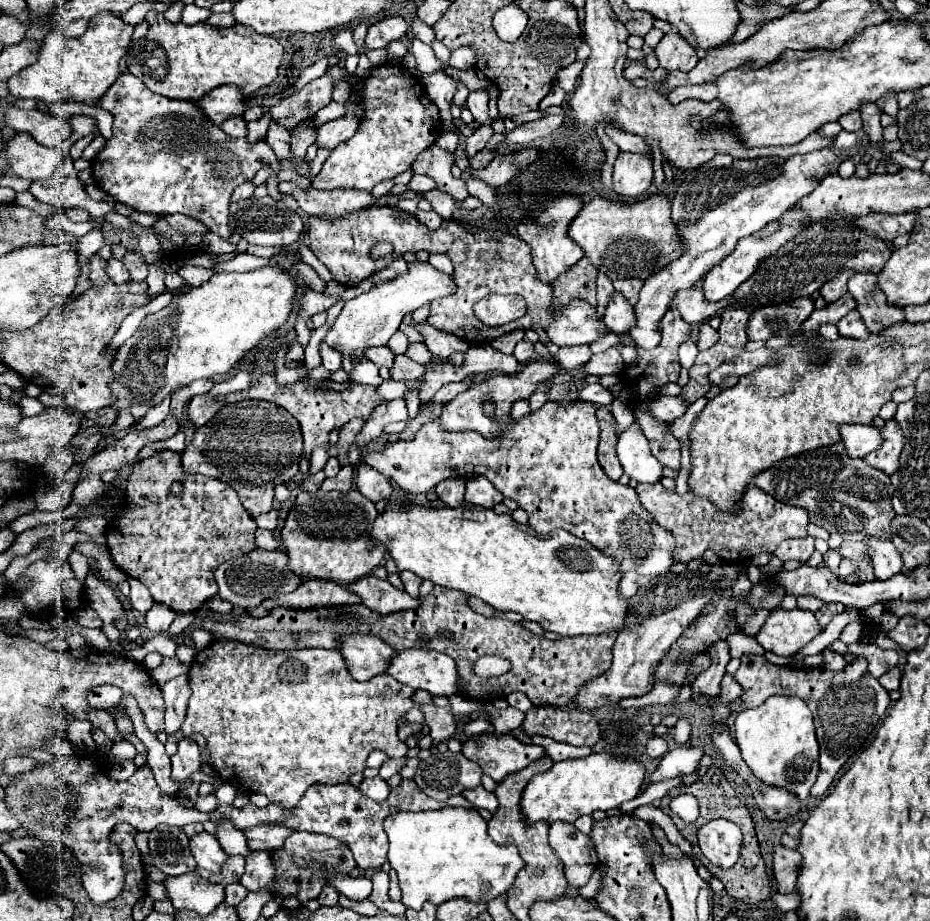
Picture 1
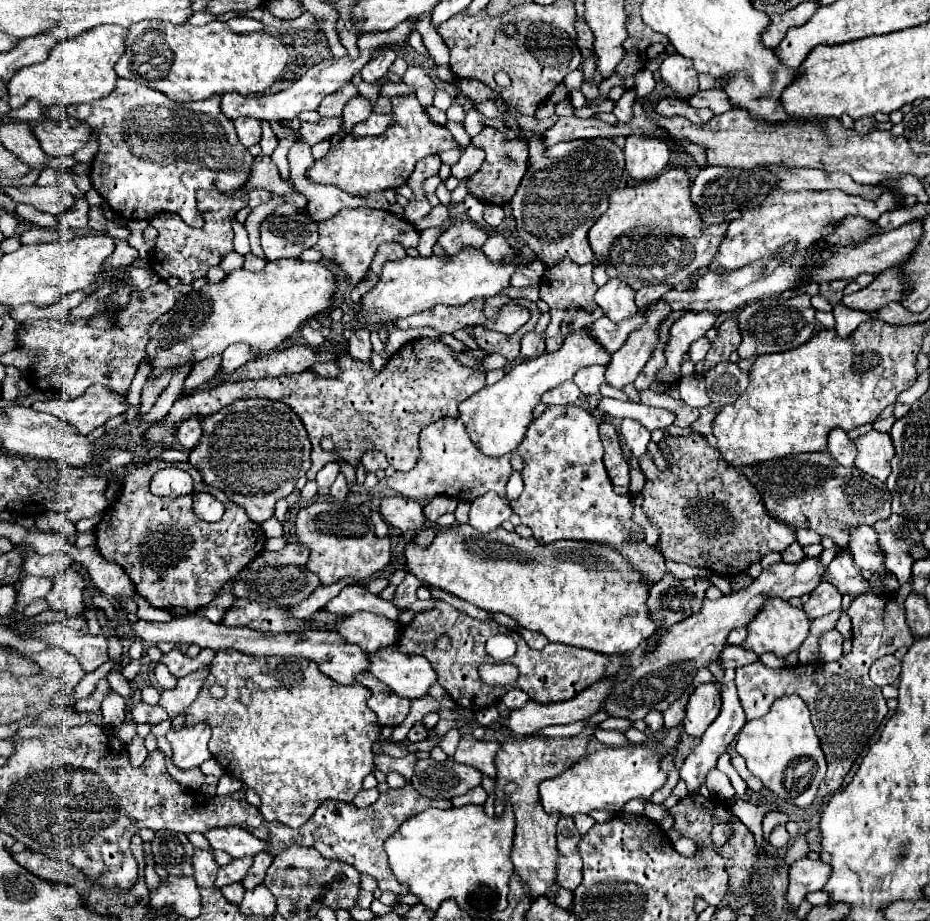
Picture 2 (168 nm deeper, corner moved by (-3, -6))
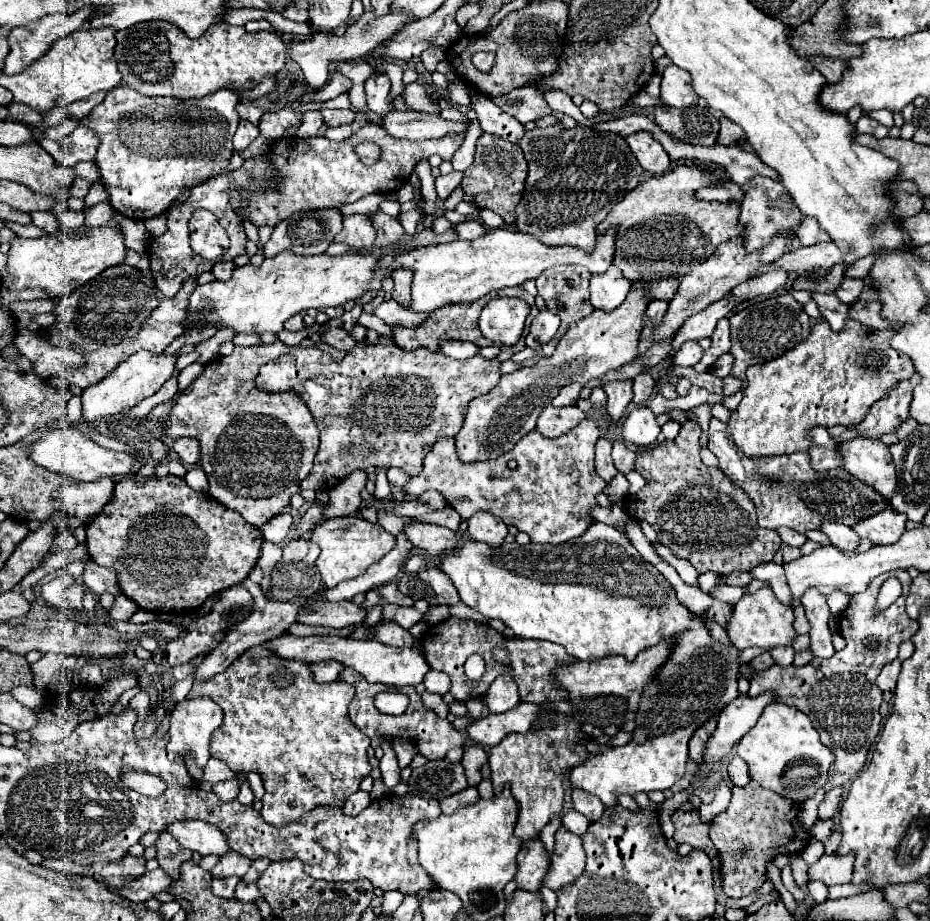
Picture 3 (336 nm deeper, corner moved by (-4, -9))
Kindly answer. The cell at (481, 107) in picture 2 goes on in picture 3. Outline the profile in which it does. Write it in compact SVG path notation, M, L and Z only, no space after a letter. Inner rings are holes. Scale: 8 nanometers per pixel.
M555 124L547 128L526 131L521 146L529 162L529 174L527 174L523 200L515 210L517 230L523 234L531 234L549 246L569 244L591 252L597 240L597 226L601 224L601 220L605 220L609 210L615 206L615 196L619 202L629 190L635 190L635 186L643 178L643 168L633 158L629 144L619 134L603 132L603 140L601 140L601 132L593 128L575 126L571 130L565 130L563 126Z

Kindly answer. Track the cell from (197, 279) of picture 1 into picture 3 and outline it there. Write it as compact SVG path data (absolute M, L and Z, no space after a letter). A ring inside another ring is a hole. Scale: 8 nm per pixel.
M227 260L227 262L215 262L213 274L215 274L217 280L229 280L233 268L235 268L235 262L233 262L233 260Z

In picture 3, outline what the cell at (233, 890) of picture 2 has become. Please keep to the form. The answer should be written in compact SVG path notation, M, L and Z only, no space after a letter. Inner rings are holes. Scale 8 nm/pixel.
M229 876L229 878L213 878L213 892L221 898L233 898L235 894L235 886L239 884L237 876Z

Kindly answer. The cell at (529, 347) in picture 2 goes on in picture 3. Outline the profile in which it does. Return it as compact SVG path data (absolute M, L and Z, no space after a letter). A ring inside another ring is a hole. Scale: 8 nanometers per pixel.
M539 310L539 314L533 318L531 330L529 330L527 338L525 338L527 346L537 350L537 352L541 352L541 346L555 336L557 328L559 328L557 314L549 312L549 310Z

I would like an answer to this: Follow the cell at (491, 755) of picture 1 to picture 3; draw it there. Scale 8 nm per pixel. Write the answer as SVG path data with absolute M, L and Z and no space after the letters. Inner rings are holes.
M345 668L341 672L341 678L343 682L355 686L355 698L351 700L349 704L349 718L353 720L353 724L369 738L375 738L375 736L393 736L393 738L405 738L405 740L413 740L419 754L429 758L429 760L437 760L437 758L445 758L445 754L455 748L455 746L465 746L467 744L467 738L453 728L453 724L445 718L437 718L437 714L433 714L433 710L425 708L423 702L421 702L421 696L415 692L413 686L403 686L403 688L397 688L397 692L403 692L409 696L409 708L401 714L401 716L389 716L389 714L381 714L377 712L377 708L373 706L373 696L377 692L393 692L393 690L387 690L385 684L369 684L365 682L365 678L361 678L361 674L357 674L353 668Z

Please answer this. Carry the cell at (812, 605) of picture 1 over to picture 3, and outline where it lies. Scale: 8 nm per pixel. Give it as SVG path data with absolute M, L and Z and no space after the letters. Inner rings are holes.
M835 590L835 592L831 592L827 596L827 604L831 608L831 614L841 614L847 608L847 604L849 604L849 596L841 594L839 590Z

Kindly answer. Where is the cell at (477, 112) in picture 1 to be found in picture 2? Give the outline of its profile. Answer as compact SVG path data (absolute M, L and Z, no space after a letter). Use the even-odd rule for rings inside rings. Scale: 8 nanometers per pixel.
M488 125L472 139L472 143L486 151L486 159L484 159L480 171L474 173L472 177L468 177L468 191L484 203L506 205L512 199L514 191L520 185L520 179L524 177L524 173L528 169L528 143L520 141L520 139L506 139L504 133L500 133L494 127L488 127Z

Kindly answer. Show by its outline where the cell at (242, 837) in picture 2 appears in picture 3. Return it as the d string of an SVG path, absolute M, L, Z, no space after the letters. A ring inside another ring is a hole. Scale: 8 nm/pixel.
M201 820L173 822L173 826L167 826L165 830L171 832L181 846L193 852L199 852L201 856L207 856L207 854L221 856L229 850L225 834L221 834L217 826L209 826L207 822L201 822Z

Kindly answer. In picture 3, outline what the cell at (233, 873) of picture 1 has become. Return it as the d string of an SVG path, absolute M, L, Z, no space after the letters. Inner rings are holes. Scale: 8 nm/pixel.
M229 850L229 854L223 854L219 858L219 862L215 864L215 868L211 870L211 874L215 878L227 878L227 876L237 876L237 878L243 878L245 872L249 870L251 866L251 860Z

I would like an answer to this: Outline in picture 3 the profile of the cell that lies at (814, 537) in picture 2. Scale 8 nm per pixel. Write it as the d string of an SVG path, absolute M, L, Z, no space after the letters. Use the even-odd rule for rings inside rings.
M779 528L777 532L779 536L781 536L783 544L787 544L787 546L797 546L797 548L799 548L799 546L807 540L803 534L799 534L799 532L791 530L791 528Z

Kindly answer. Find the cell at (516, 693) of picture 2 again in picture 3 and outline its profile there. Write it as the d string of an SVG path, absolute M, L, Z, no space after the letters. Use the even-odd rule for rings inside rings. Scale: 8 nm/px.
M509 666L505 670L505 674L497 676L485 696L485 704L489 706L491 712L501 714L507 710L513 710L519 704L519 692L517 692L517 684L513 682L513 676L509 674Z

